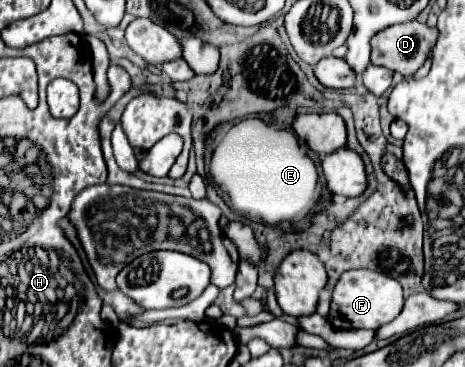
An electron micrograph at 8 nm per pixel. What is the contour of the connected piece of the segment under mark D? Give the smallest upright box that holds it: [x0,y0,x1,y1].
[372,20,438,78]

